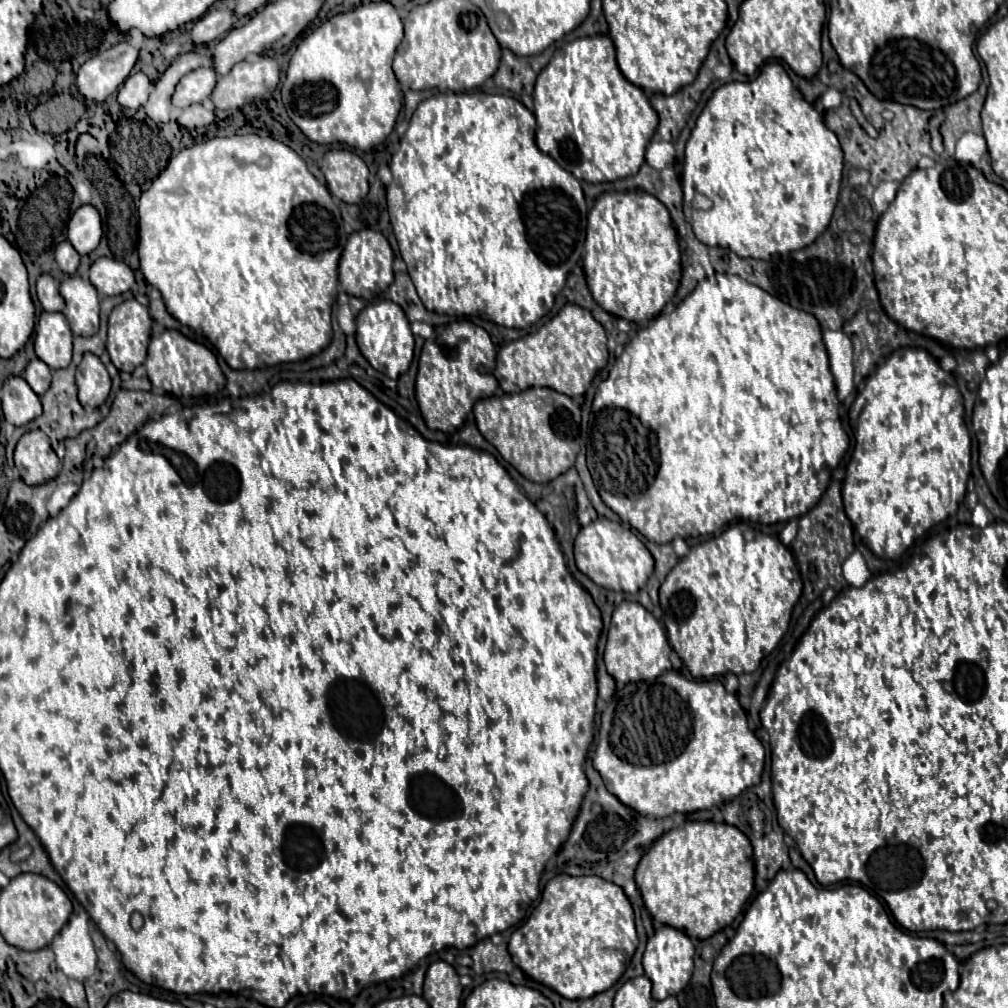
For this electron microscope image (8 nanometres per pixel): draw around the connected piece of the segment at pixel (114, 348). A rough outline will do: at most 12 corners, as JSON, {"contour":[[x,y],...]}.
{"contour":[[128,299],[110,313],[106,350],[118,371],[146,359],[152,319]]}

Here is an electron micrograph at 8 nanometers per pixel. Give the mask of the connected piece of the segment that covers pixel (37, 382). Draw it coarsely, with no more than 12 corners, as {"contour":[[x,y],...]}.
{"contour":[[32,359],[24,379],[36,395],[50,385],[50,369],[40,359]]}

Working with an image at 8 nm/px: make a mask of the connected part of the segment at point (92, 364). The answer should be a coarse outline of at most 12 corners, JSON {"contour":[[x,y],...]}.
{"contour":[[84,353],[76,369],[82,405],[100,407],[110,375],[96,355]]}

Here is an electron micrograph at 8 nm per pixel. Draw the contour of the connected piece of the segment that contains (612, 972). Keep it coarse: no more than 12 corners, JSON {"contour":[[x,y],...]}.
{"contour":[[554,877],[508,943],[534,981],[590,999],[626,971],[634,911]]}

